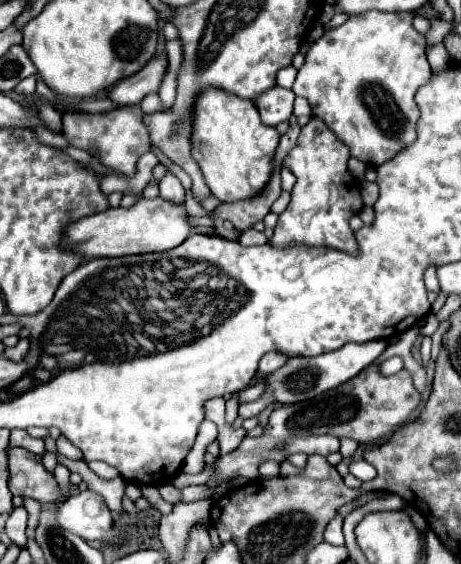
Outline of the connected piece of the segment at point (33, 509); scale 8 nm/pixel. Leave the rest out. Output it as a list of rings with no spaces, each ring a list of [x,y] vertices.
[[[24,497],[24,507],[28,512],[28,522],[26,528],[26,536],[31,539],[35,539],[35,529],[38,525],[38,519],[41,511],[41,504],[32,500],[31,498]]]

